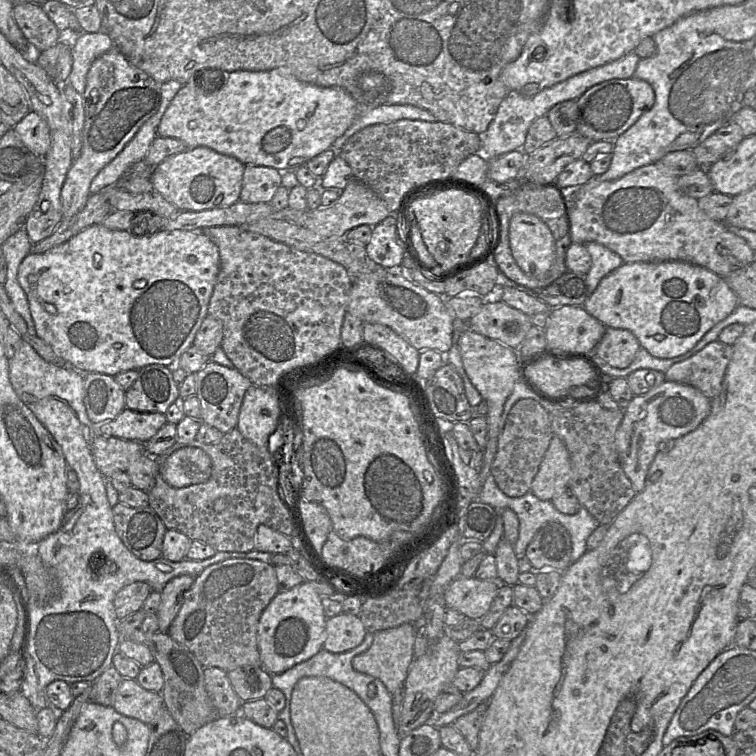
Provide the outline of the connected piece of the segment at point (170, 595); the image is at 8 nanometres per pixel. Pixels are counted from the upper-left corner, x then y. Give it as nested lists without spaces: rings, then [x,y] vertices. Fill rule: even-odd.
[[[177,576],[166,583],[161,590],[161,602],[157,611],[159,631],[167,632],[179,612],[185,593],[192,586],[196,576]]]

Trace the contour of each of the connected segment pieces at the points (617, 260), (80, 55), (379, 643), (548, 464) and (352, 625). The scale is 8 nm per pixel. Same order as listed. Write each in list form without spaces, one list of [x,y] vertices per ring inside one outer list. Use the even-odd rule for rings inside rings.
[[[596,242],[586,244],[586,249],[592,261],[591,268],[586,274],[587,296],[589,296],[600,280],[621,266],[624,261],[617,253]]]
[[[103,31],[85,32],[74,36],[70,46],[73,62],[67,83],[82,95],[86,87],[86,76],[92,63],[114,48],[113,41]]]
[[[405,623],[395,628],[374,633],[371,647],[352,660],[354,670],[379,679],[390,692],[392,696],[393,722],[397,734],[404,701],[404,683],[414,660],[416,626]]]
[[[554,435],[532,480],[530,491],[540,500],[551,501],[568,488],[570,477],[569,453],[562,440]]]
[[[341,613],[326,620],[323,649],[330,653],[344,653],[359,646],[367,631],[359,616]]]

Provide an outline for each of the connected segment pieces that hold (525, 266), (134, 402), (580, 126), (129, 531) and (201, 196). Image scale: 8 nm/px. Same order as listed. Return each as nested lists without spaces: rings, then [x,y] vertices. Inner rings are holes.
[[[516,213],[509,224],[509,242],[518,267],[527,275],[543,276],[555,261],[555,239],[537,216]]]
[[[159,364],[140,369],[133,385],[125,391],[125,407],[141,413],[164,414],[178,399],[179,387],[170,368]]]
[[[636,77],[611,79],[589,88],[577,99],[578,117],[575,133],[593,142],[614,141],[629,129],[655,102],[652,86]]]
[[[118,502],[112,507],[115,531],[126,548],[143,561],[162,556],[164,523],[150,506],[132,507]]]
[[[198,146],[164,159],[152,168],[149,179],[155,190],[179,211],[202,211],[228,207],[240,200],[244,168],[235,157]]]

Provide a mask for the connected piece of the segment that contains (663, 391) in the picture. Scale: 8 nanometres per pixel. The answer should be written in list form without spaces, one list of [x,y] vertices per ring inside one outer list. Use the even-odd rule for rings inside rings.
[[[665,380],[647,393],[633,396],[615,433],[615,446],[621,468],[636,494],[644,489],[647,471],[657,454],[658,444],[695,430],[710,410],[711,399],[696,388],[678,382]]]

